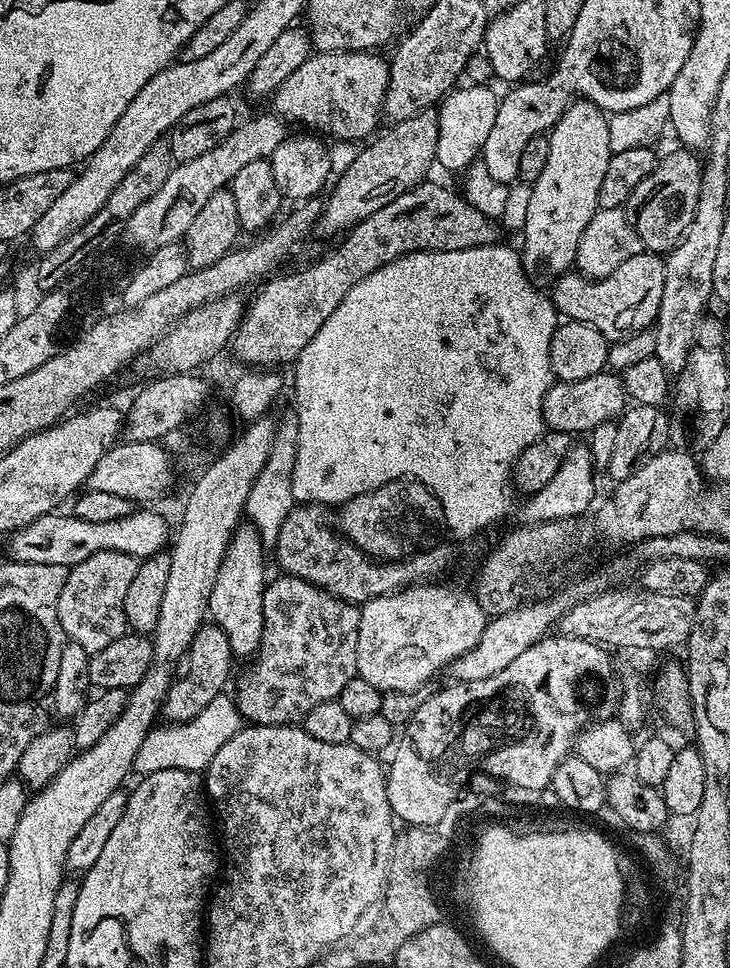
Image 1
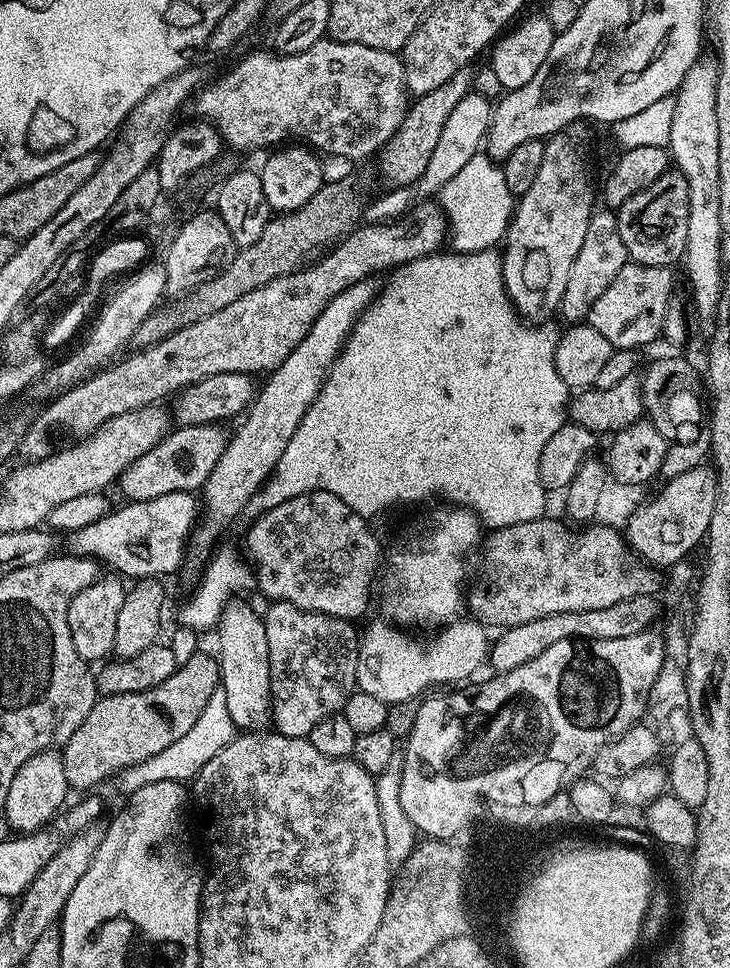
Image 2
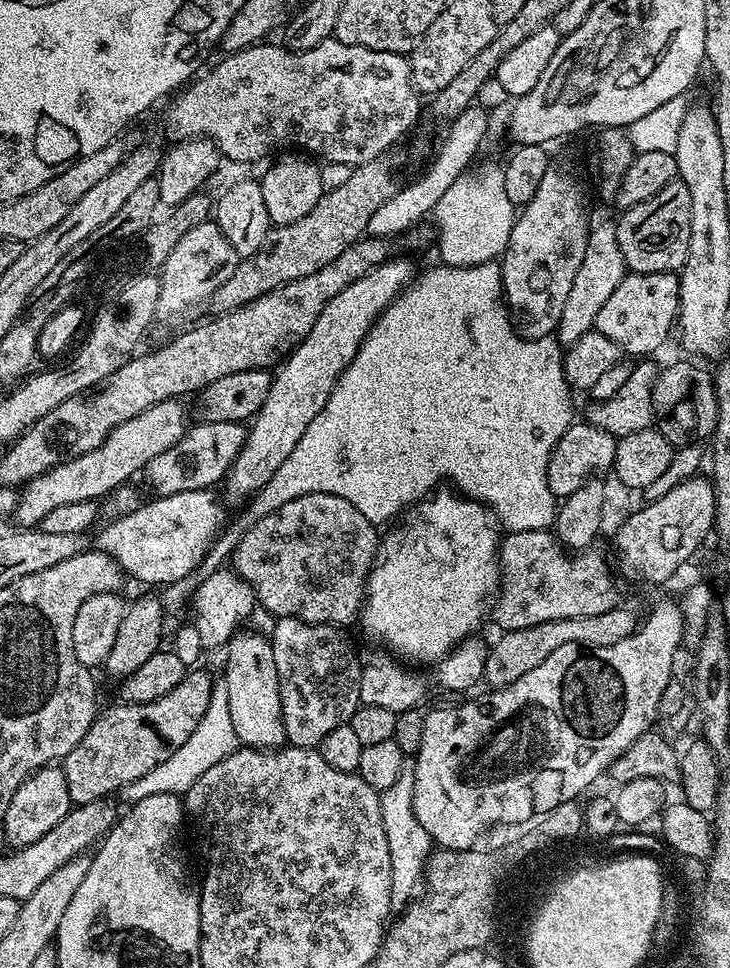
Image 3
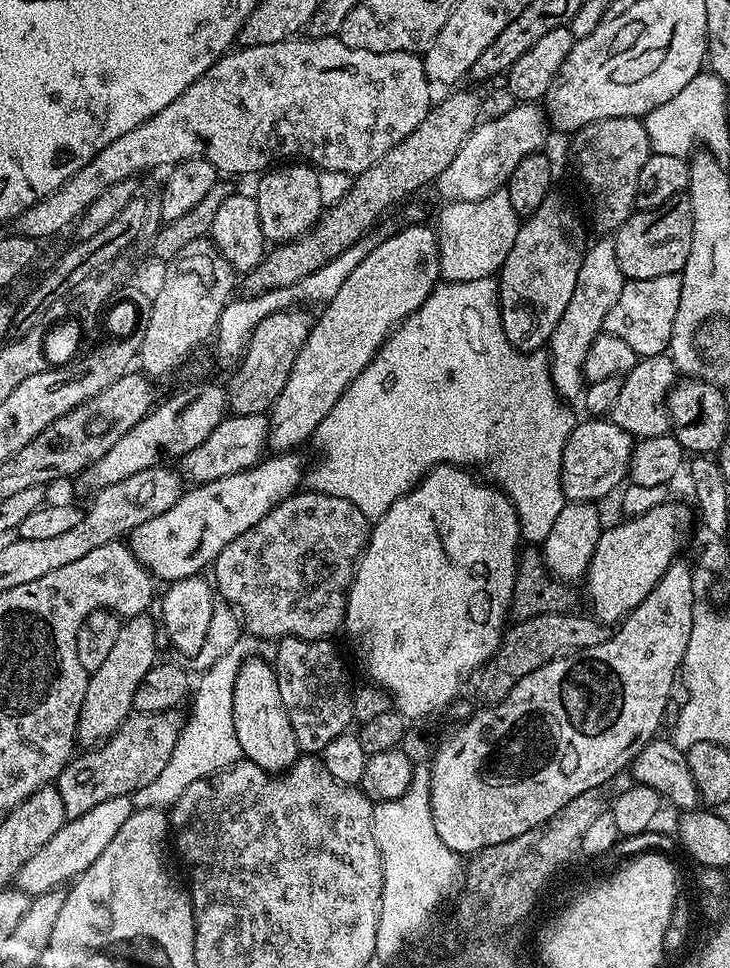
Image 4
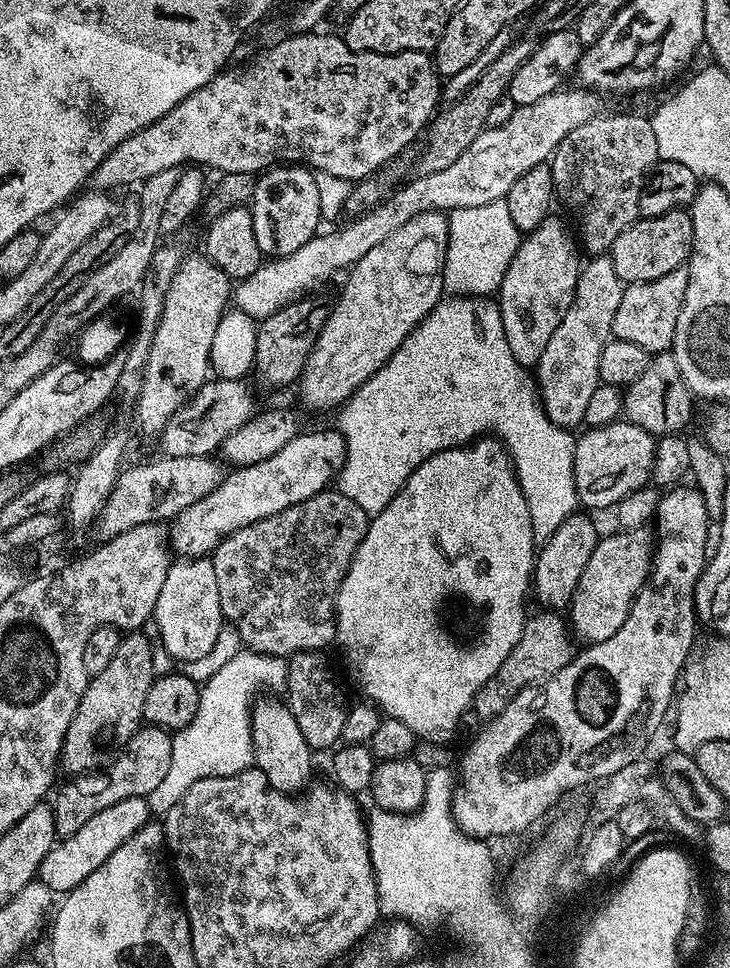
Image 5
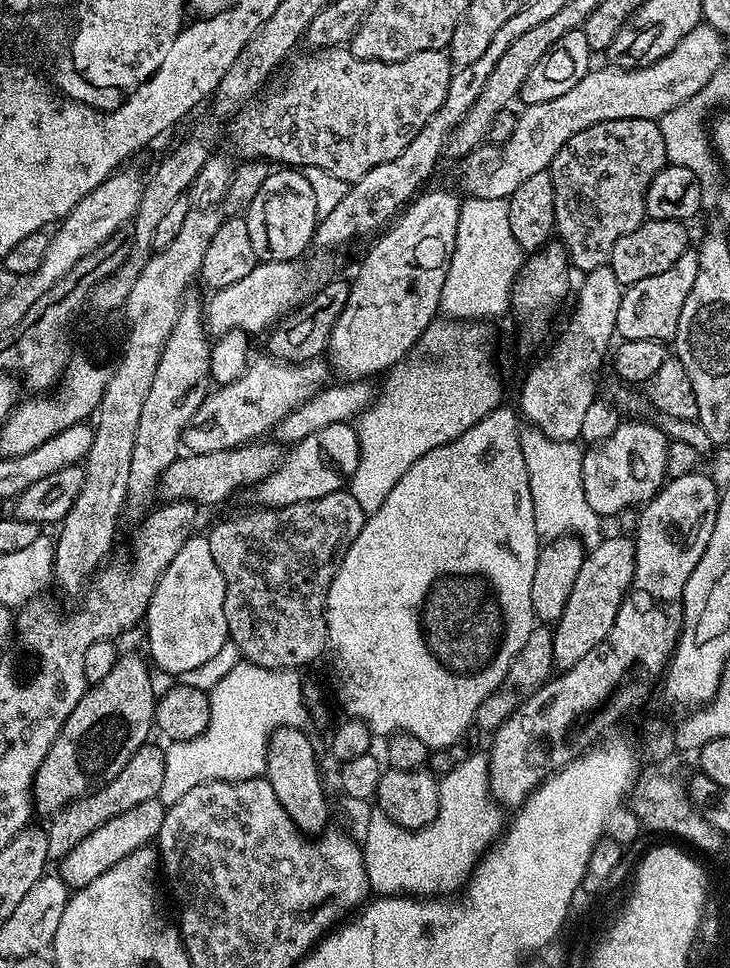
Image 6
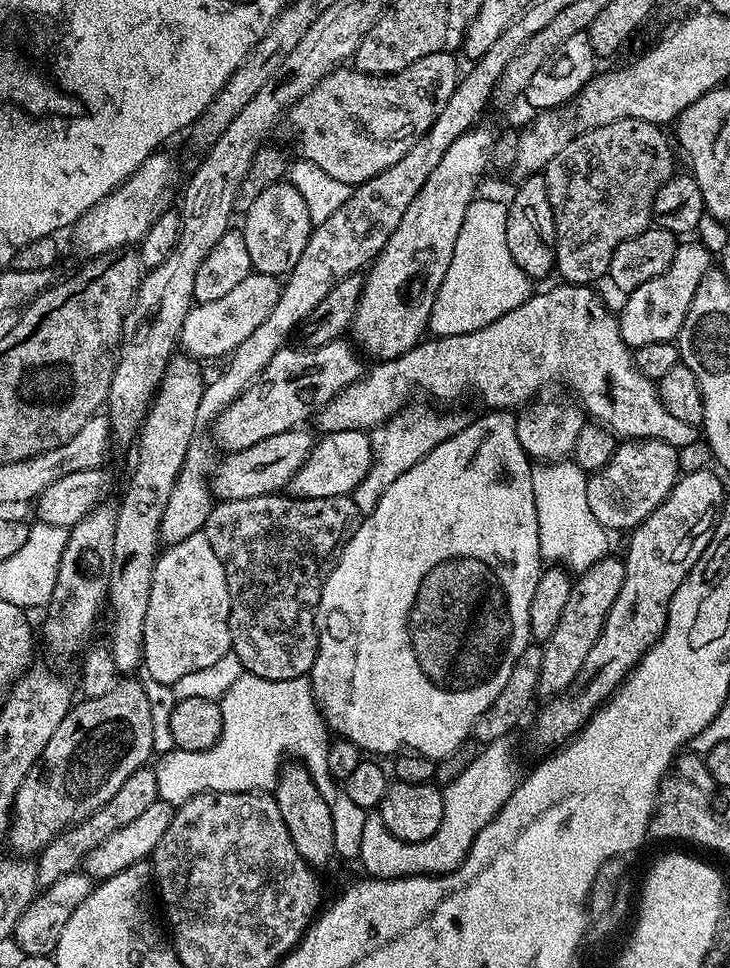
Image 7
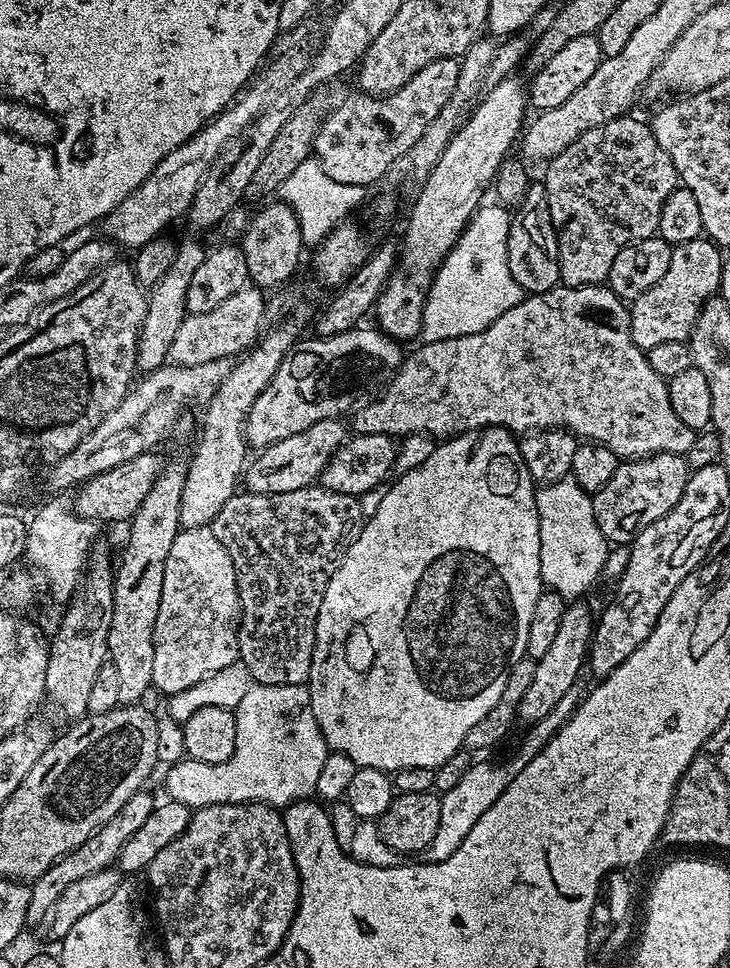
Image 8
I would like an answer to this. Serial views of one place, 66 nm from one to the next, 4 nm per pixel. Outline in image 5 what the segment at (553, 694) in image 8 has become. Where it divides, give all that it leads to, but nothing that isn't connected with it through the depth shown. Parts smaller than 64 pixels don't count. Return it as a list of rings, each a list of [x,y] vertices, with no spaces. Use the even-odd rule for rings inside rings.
[[[647,527],[628,531],[613,530],[609,536],[601,535],[594,546],[594,554],[590,554],[590,562],[586,562],[586,570],[582,570],[582,578],[578,582],[576,592],[572,596],[570,613],[570,632],[577,641],[584,640],[585,645],[606,642],[606,638],[614,638],[618,630],[622,630],[622,622],[626,622],[632,601],[644,589],[648,574],[652,570],[650,549],[654,544],[654,536]]]

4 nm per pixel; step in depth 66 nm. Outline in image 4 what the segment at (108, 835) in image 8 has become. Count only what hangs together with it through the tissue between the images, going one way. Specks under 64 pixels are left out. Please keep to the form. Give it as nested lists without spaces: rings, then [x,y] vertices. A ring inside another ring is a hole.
[[[176,710],[136,712],[99,746],[85,751],[88,752],[85,756],[77,755],[69,760],[64,771],[54,781],[54,787],[62,798],[65,817],[73,820],[86,814],[86,810],[94,810],[94,806],[101,802],[119,796],[131,796],[142,786],[154,782],[154,778],[158,778],[158,774],[166,767],[166,762],[170,762],[170,754],[174,754],[182,727],[180,714]]]

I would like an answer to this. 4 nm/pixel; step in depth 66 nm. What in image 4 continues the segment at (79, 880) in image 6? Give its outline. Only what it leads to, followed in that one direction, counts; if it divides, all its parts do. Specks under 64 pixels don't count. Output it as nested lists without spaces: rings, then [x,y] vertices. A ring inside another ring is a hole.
[[[119,796],[110,798],[107,802],[101,802],[100,805],[94,806],[94,810],[86,810],[78,818],[68,820],[26,866],[22,866],[20,873],[16,875],[15,887],[21,888],[29,898],[40,896],[43,892],[52,892],[56,888],[64,888],[69,882],[80,876],[87,868],[94,866],[98,862],[98,854],[110,846],[110,841],[118,830],[122,830],[126,820],[134,811],[131,796]]]

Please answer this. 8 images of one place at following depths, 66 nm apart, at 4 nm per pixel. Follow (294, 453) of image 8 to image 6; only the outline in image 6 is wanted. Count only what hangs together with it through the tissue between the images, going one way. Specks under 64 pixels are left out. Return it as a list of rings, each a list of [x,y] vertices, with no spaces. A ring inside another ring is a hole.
[[[253,442],[250,444],[241,444],[239,448],[227,448],[226,450],[218,450],[210,454],[184,454],[175,460],[170,466],[166,466],[166,470],[160,476],[159,495],[165,501],[186,500],[195,502],[197,505],[203,504],[220,504],[223,500],[228,500],[235,494],[239,488],[251,489],[260,483],[272,473],[282,459],[281,445],[275,442]]]

